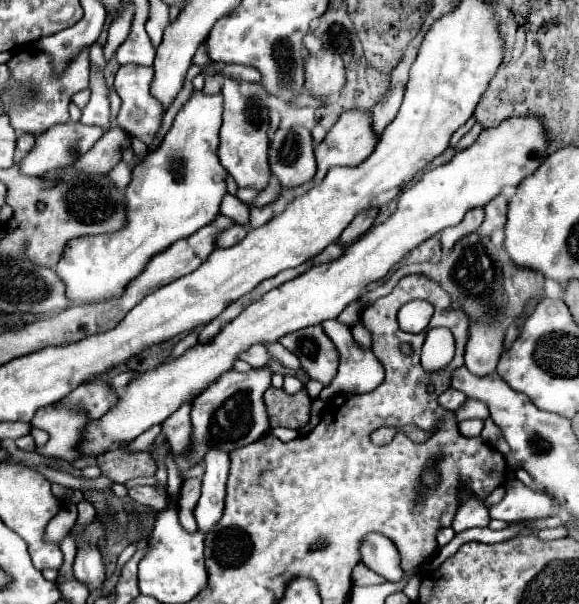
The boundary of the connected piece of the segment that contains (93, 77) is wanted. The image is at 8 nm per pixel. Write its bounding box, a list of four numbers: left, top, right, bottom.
[80,64,110,130]

